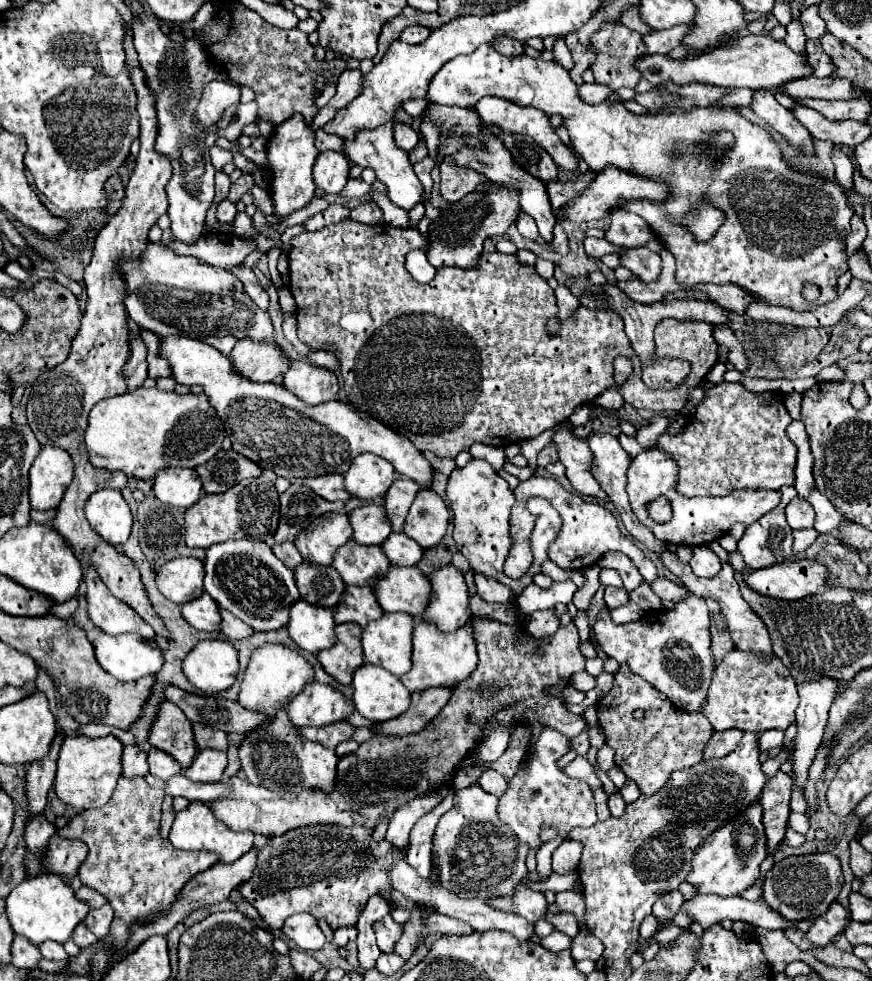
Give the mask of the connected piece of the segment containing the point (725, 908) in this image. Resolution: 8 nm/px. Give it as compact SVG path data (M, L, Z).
M703 894L703 896L695 896L691 900L685 900L681 910L689 912L689 916L695 922L699 922L703 928L723 922L725 918L749 922L749 924L755 924L761 928L791 926L791 922L787 922L783 916L779 916L779 912L771 910L763 900L749 902L739 896L721 898L721 896L713 896L713 894Z

